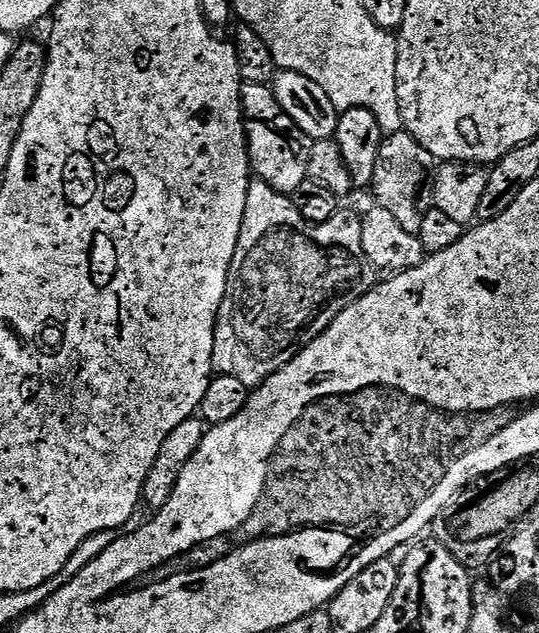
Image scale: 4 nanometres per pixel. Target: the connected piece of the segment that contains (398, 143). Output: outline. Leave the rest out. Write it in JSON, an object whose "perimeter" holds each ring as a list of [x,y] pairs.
{"perimeter":[[[401,130],[385,135],[380,141],[378,160],[374,162],[374,178],[370,192],[376,195],[375,203],[381,208],[390,210],[394,218],[402,226],[402,230],[419,233],[422,226],[422,207],[420,208],[420,191],[426,188],[426,172],[424,176],[424,160],[426,153],[414,137]]]}

